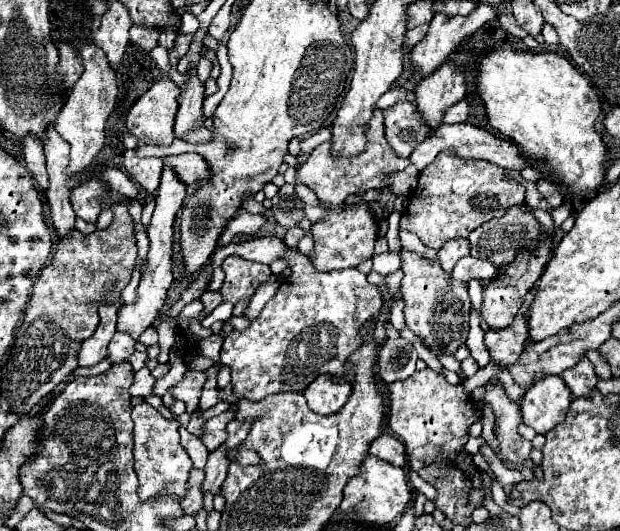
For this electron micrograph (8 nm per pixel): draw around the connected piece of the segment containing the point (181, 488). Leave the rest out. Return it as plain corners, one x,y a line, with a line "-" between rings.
139,403
133,407
133,413
131,413
131,419
135,423
133,427
133,457
135,457
135,473
139,477
139,501
151,501
151,499
159,499
159,495
167,495
171,499
177,499
181,501
189,489
187,481
189,481
189,473
193,469
193,461
189,459
187,451
181,447
179,443
179,433
177,429
180,426
186,426
189,422
191,414
183,413
178,416
177,420
165,419
155,407
147,405
147,403

